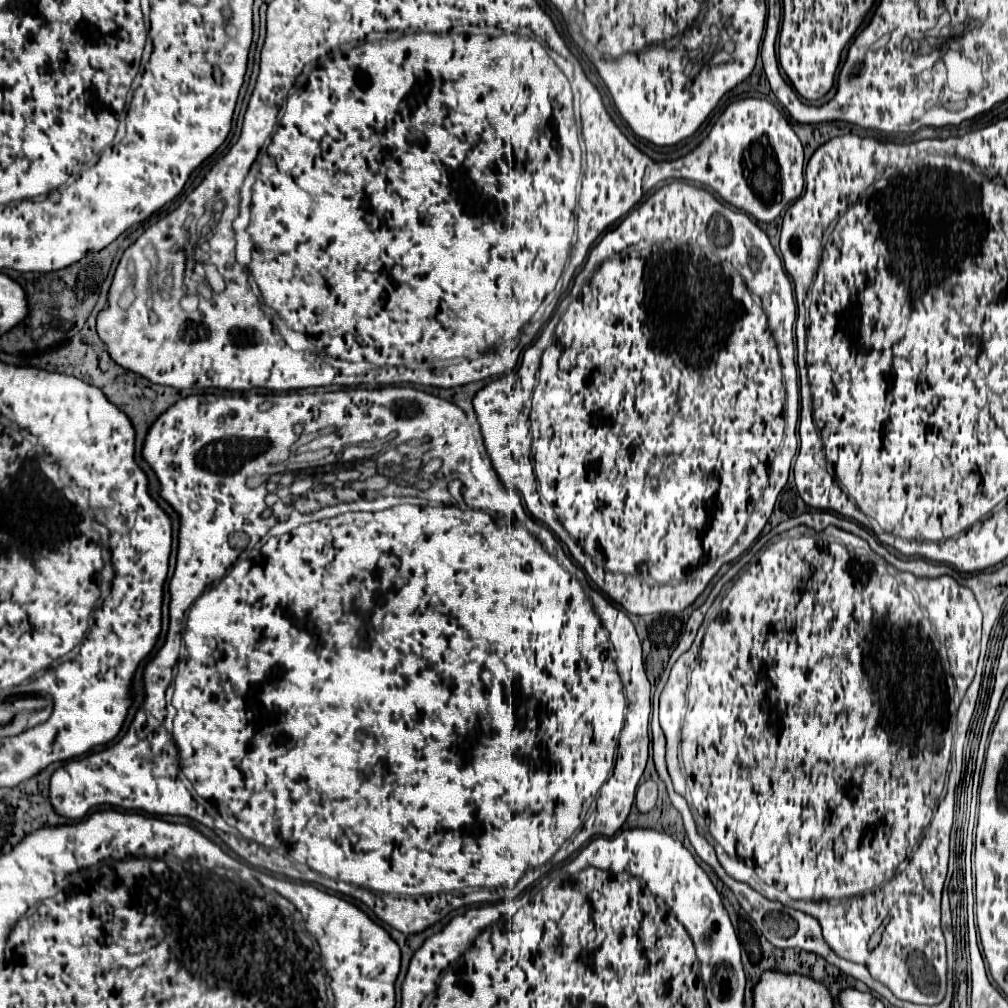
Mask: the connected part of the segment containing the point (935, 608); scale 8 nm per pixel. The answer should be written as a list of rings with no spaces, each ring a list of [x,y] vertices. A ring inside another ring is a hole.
[[[796,526],[770,538],[757,554],[756,562],[748,563],[729,588],[722,588],[707,611],[691,648],[674,663],[668,684],[660,696],[660,726],[666,738],[666,762],[674,788],[687,800],[698,831],[703,835],[710,834],[710,844],[727,874],[765,896],[767,886],[786,894],[790,898],[786,900],[786,906],[816,916],[822,924],[824,940],[840,958],[864,964],[872,978],[886,984],[896,998],[934,1006],[946,996],[948,970],[946,942],[940,928],[940,896],[948,871],[957,783],[951,753],[952,736],[956,730],[960,696],[974,678],[980,654],[982,612],[974,594],[954,578],[910,578],[910,572],[899,571],[892,565],[888,574],[888,565],[862,538],[836,526],[828,526],[822,532]],[[936,653],[946,654],[952,676],[940,676],[940,668],[920,668],[922,656]],[[886,916],[890,916],[890,922],[882,932],[882,940],[874,946],[870,944],[870,938]]]

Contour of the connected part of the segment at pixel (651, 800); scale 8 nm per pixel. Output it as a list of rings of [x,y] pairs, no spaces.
[[[646,780],[644,784],[638,786],[636,806],[640,812],[650,812],[656,806],[656,798],[658,798],[658,786],[654,780]]]

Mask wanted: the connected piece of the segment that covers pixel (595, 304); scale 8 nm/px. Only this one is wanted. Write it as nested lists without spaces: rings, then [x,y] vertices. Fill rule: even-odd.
[[[676,180],[656,190],[616,228],[602,236],[602,240],[588,254],[584,268],[574,278],[574,286],[564,302],[568,304],[564,304],[562,314],[554,314],[554,320],[550,318],[540,338],[524,352],[522,364],[512,374],[500,376],[476,392],[472,402],[486,450],[502,484],[522,494],[530,514],[558,536],[559,541],[567,546],[570,556],[586,570],[586,574],[604,594],[636,616],[676,615],[686,610],[704,592],[722,564],[730,562],[730,558],[738,558],[750,548],[766,526],[778,495],[788,481],[791,463],[798,450],[800,416],[793,340],[796,300],[790,278],[766,232],[748,214],[718,202],[718,198],[703,187]],[[738,538],[742,538],[740,550],[734,554],[732,546],[738,542]]]

